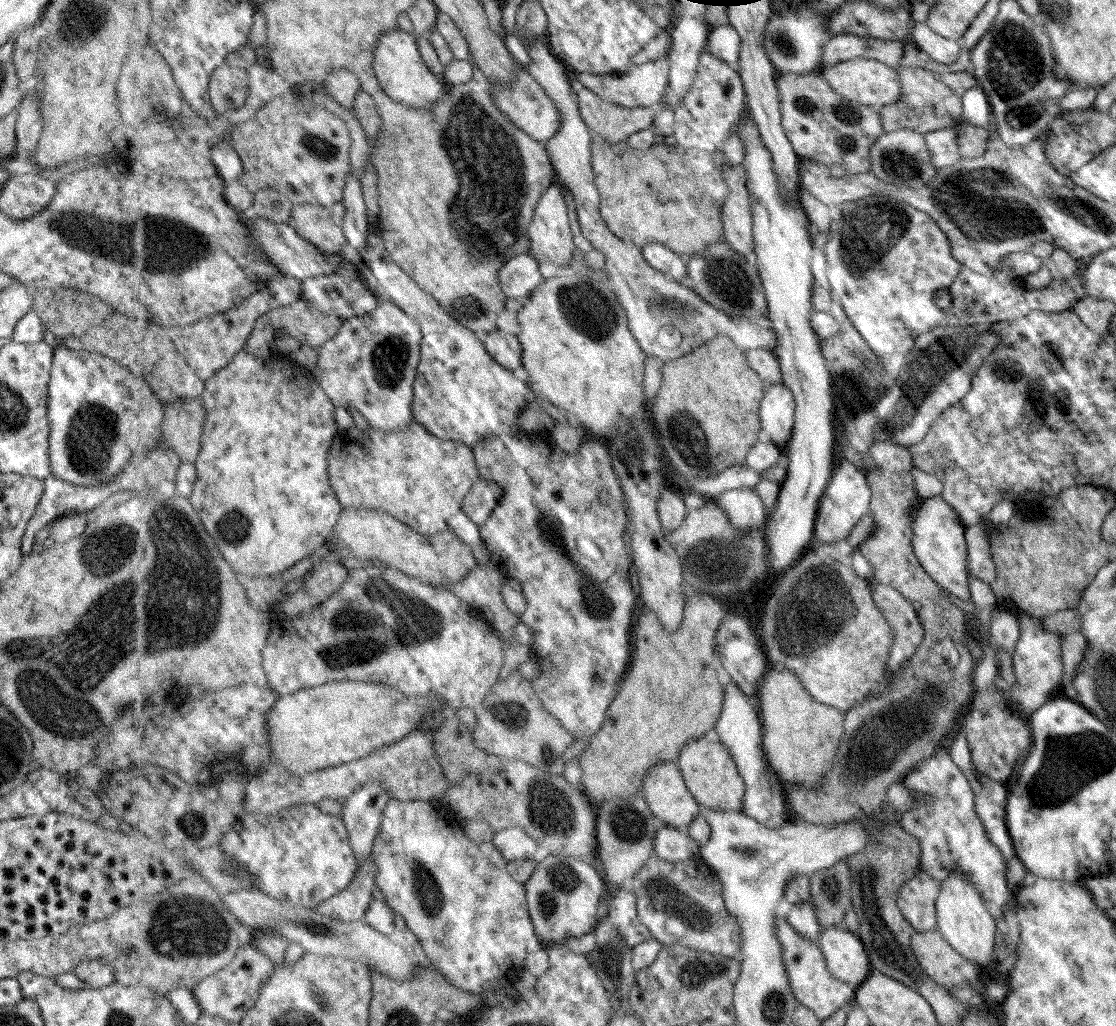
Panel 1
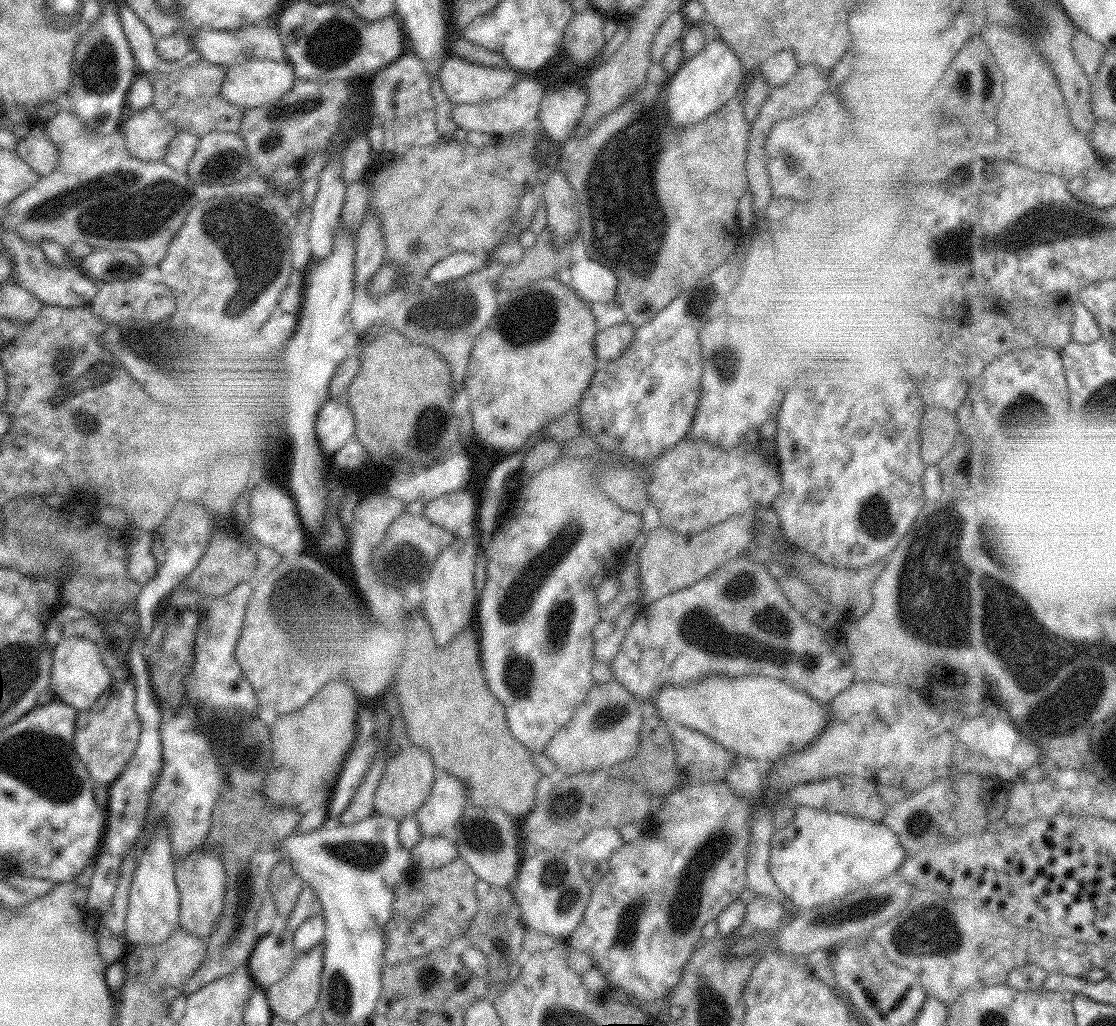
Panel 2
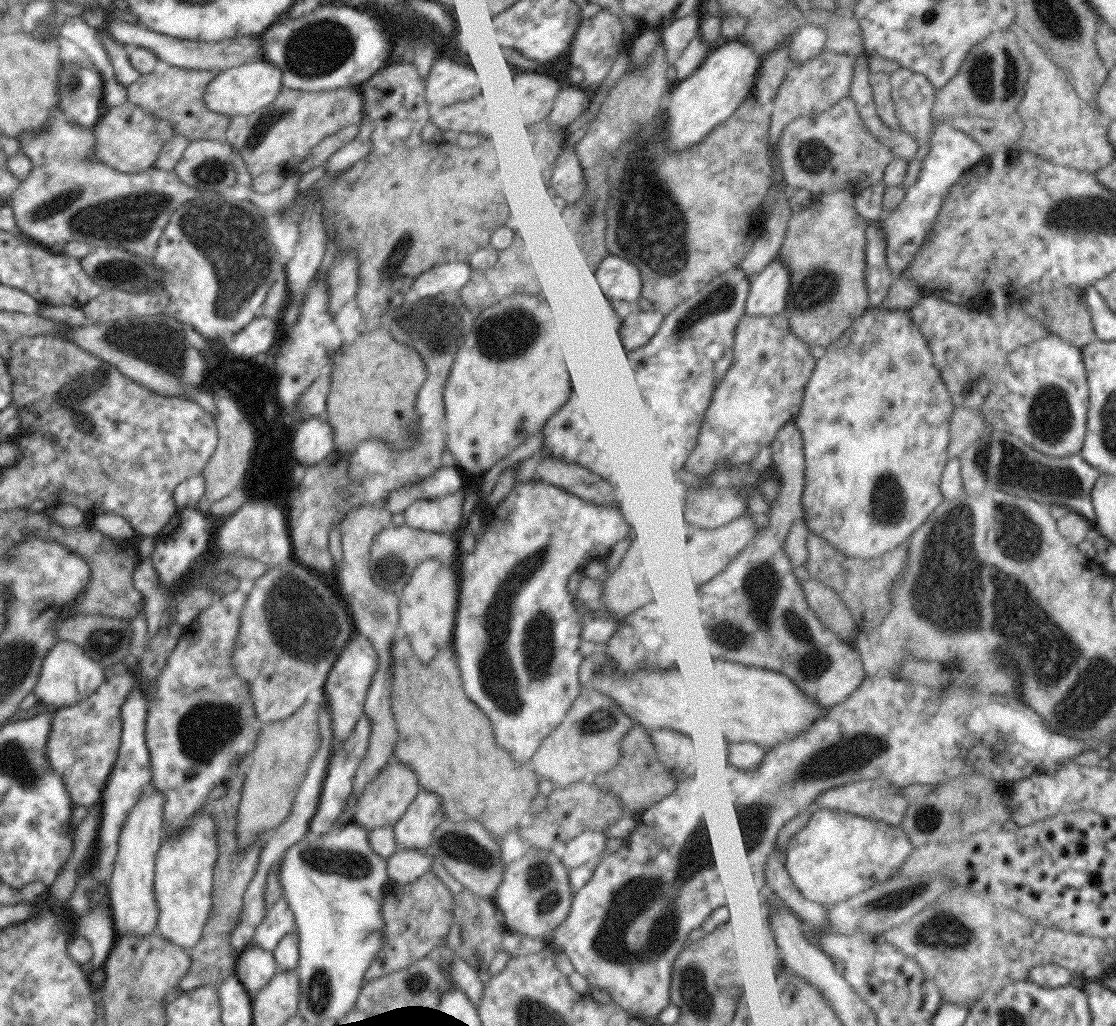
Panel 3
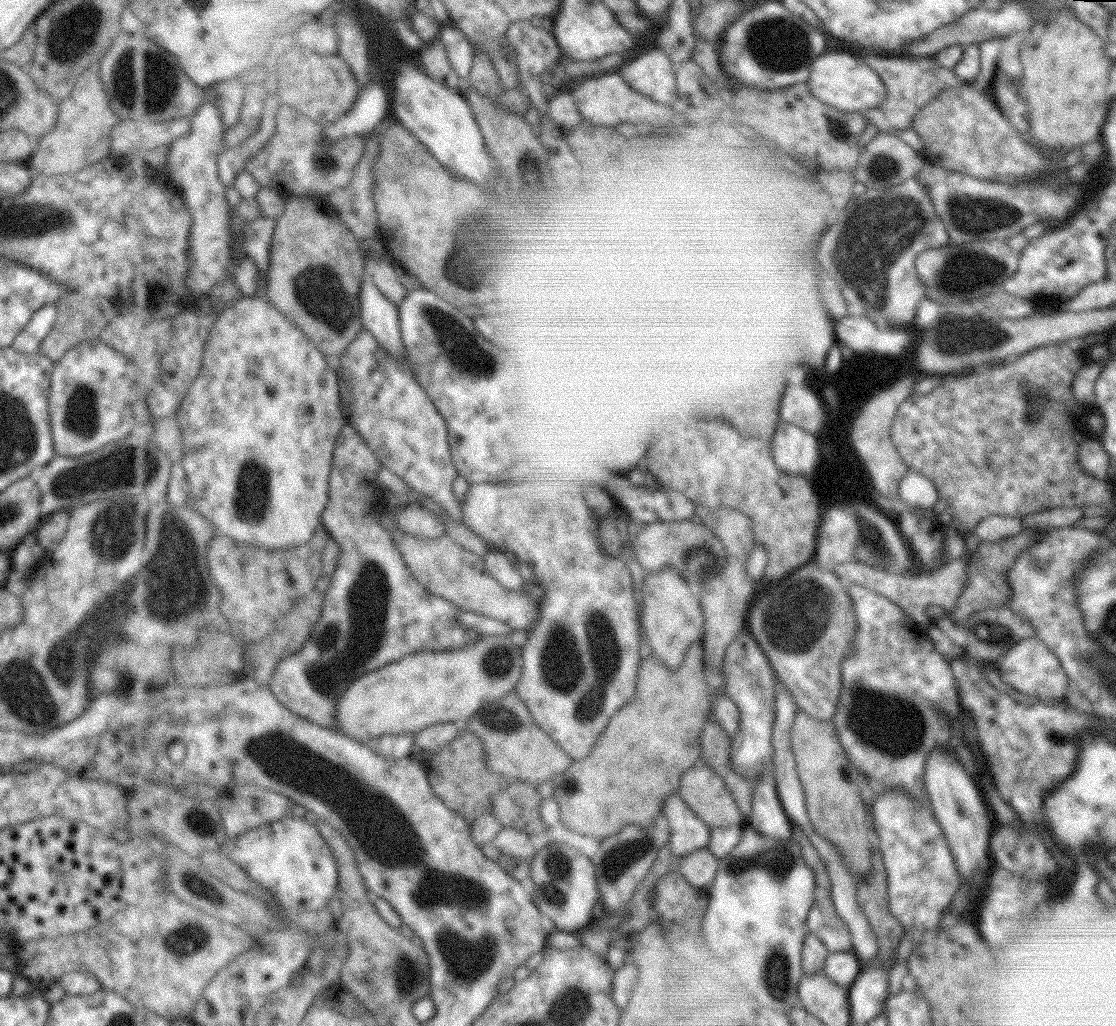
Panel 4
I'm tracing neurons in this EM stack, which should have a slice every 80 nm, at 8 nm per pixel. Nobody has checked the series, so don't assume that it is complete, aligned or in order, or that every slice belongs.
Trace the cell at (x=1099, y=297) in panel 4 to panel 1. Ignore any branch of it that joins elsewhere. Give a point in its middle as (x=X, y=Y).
(x=1096, y=314)

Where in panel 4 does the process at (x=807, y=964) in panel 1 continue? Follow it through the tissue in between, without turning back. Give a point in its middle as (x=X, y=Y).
(x=823, y=999)

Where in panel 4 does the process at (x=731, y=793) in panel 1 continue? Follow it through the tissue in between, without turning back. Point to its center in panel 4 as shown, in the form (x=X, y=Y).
(x=703, y=789)

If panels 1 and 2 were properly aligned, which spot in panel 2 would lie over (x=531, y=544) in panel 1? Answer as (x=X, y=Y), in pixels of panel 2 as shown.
(x=584, y=544)

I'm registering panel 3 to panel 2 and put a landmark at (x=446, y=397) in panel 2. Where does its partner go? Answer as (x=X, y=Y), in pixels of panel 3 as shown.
(x=424, y=403)

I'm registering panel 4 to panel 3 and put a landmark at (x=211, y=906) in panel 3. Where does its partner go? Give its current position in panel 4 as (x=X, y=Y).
(x=887, y=901)

